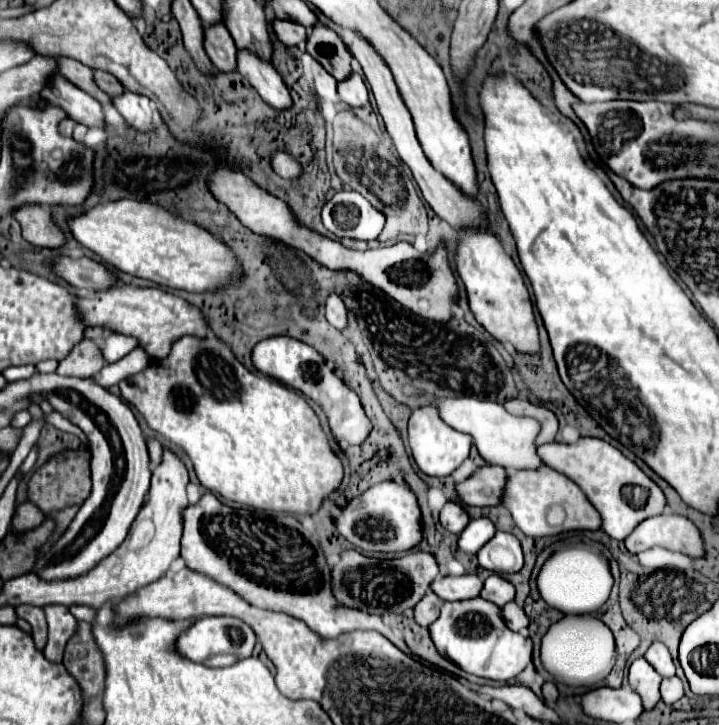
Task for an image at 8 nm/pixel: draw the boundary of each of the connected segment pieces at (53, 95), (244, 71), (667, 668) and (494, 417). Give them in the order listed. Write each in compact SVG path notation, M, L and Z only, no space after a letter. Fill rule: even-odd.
M55 75L51 79L49 87L45 87L41 97L45 97L51 105L63 107L73 121L83 123L89 129L91 127L105 129L105 115L103 115L101 103L93 99L89 93L69 83L67 79L63 79L61 75Z
M247 49L237 51L237 71L249 79L249 83L255 87L255 91L275 109L289 109L291 97L289 91L281 79L281 75L275 71L273 63L257 57L255 53Z
M661 641L651 643L651 647L645 653L645 659L659 671L659 675L663 675L663 677L675 675L675 665L673 665L673 659L669 655L669 649Z
M439 399L433 401L439 407L441 417L445 417L445 423L451 425L457 431L469 433L473 437L473 443L479 449L479 455L489 465L501 465L507 471L521 471L521 469L537 469L543 465L543 459L537 453L535 439L541 431L541 425L537 419L531 417L515 417L507 413L507 409L501 403L493 401L481 401L481 399Z

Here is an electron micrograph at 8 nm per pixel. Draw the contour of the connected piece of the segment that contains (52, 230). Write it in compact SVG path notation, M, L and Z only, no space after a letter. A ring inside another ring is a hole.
M25 205L13 213L21 223L23 237L39 247L63 247L65 233L53 221L53 215L41 205Z

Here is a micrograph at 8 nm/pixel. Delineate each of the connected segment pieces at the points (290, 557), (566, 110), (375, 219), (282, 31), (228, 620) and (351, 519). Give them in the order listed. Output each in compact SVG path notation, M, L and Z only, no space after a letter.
M205 493L195 505L183 511L181 559L191 571L203 573L219 585L229 587L247 603L301 619L321 637L331 639L357 629L373 629L401 651L407 651L403 637L387 627L379 615L349 611L333 599L331 567L325 563L315 537L311 537L293 515L231 509L213 493Z
M547 69L547 71L549 71L551 81L553 81L553 101L555 101L555 107L559 109L561 115L565 115L565 117L569 117L569 119L575 119L575 115L573 115L573 111L571 111L571 105L577 103L579 99L577 99L571 91L567 91L567 87L557 79L557 75L555 75L551 69Z
M357 191L335 193L325 203L321 217L333 235L361 241L377 239L385 227L385 215Z
M273 19L271 21L271 27L277 35L277 39L281 43L285 43L287 47L303 47L305 43L305 35L307 35L307 29L301 27L299 23L293 23L293 21L281 21L281 19Z
M201 617L197 619L187 631L183 631L175 641L175 651L191 659L195 663L203 663L207 667L227 667L237 663L237 659L251 657L255 647L255 633L253 629L235 617Z
M383 481L369 487L361 497L349 501L341 517L335 521L337 531L363 551L381 551L381 553L399 553L417 547L423 541L421 533L421 509L417 497L407 483Z

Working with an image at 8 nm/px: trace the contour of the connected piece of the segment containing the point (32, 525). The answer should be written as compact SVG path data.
M25 501L21 505L17 505L15 509L15 517L13 517L13 533L25 533L31 529L37 529L45 519L45 513L41 509L37 509L33 503Z

